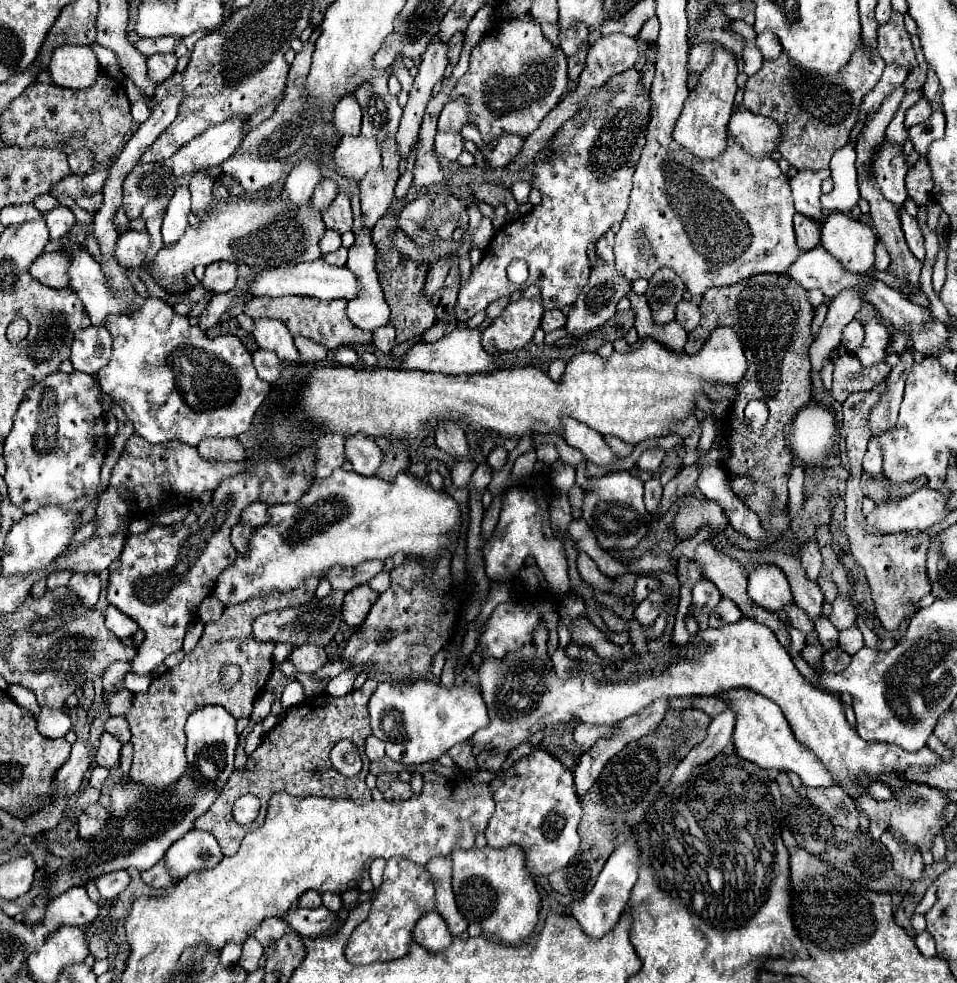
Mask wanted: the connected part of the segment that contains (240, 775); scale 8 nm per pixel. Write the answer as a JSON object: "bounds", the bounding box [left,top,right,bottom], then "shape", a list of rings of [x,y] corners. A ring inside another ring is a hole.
{"bounds":[194,677,378,855],"shape":[[[370,677],[370,679],[366,679],[362,689],[354,689],[348,695],[342,695],[342,697],[332,697],[328,693],[314,695],[314,697],[306,699],[302,705],[288,709],[286,719],[280,721],[270,733],[266,733],[262,737],[262,743],[258,745],[258,749],[252,755],[248,755],[244,769],[234,771],[230,775],[230,779],[224,785],[222,793],[218,795],[216,803],[212,803],[208,813],[204,813],[204,815],[200,815],[200,819],[196,819],[194,827],[216,835],[216,839],[222,847],[222,853],[232,855],[234,851],[238,851],[242,837],[248,831],[254,831],[260,825],[260,821],[266,817],[266,807],[268,807],[268,799],[272,797],[272,793],[284,791],[284,787],[300,785],[302,797],[308,797],[308,795],[350,797],[356,803],[370,801],[370,791],[366,787],[366,775],[368,775],[370,761],[364,753],[364,743],[366,743],[366,737],[372,735],[366,705],[368,705],[368,699],[372,697],[372,693],[376,691],[376,687],[378,687],[378,681],[374,677]],[[340,739],[352,741],[358,747],[360,757],[364,761],[362,771],[354,777],[340,775],[330,763],[330,751]],[[314,769],[316,769],[316,775],[314,775]],[[248,793],[256,795],[262,801],[260,815],[250,825],[238,825],[232,817],[232,805],[238,797],[248,795]]]}

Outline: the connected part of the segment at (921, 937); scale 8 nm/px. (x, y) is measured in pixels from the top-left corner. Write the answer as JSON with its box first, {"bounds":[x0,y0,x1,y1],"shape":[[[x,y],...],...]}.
{"bounds":[916,931,936,957],"shape":[[[922,931],[916,935],[916,945],[922,951],[924,957],[934,957],[936,955],[936,947],[934,947],[934,939],[928,931]]]}

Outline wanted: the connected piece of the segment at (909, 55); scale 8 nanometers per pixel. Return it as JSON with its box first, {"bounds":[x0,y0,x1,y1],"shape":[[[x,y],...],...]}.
{"bounds":[878,11,918,70],"shape":[[[894,11],[892,19],[888,23],[880,25],[878,51],[886,64],[909,65],[911,70],[918,65],[910,35],[904,27],[904,15]]]}

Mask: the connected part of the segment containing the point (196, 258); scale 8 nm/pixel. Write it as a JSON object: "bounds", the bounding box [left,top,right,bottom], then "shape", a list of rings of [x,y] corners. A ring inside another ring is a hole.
{"bounds":[148,197,326,287],"shape":[[[284,197],[276,199],[266,199],[266,201],[254,201],[254,199],[228,199],[226,203],[218,203],[212,207],[208,215],[202,217],[200,227],[188,227],[184,237],[168,247],[162,247],[154,259],[148,265],[148,271],[154,269],[160,275],[160,281],[166,287],[174,287],[180,283],[184,273],[188,269],[194,269],[196,265],[210,265],[214,261],[230,261],[230,263],[246,263],[254,269],[264,269],[264,267],[282,267],[282,265],[292,265],[292,263],[302,263],[302,261],[316,261],[322,257],[320,253],[320,239],[324,235],[326,227],[320,217],[320,213],[312,213],[308,203],[304,207],[294,207],[288,203]]]}

